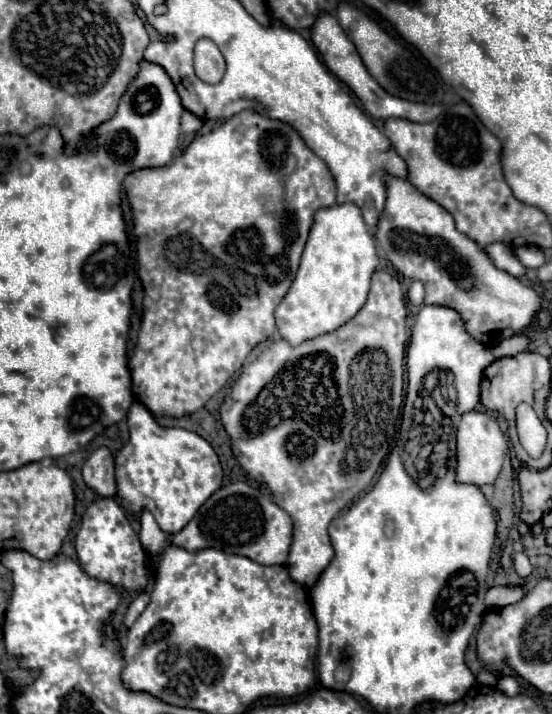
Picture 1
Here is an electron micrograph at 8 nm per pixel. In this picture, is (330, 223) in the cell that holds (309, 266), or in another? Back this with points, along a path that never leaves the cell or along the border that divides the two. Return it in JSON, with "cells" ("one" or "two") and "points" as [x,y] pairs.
{"cells":"one","points":[[317,267],[340,231]]}

